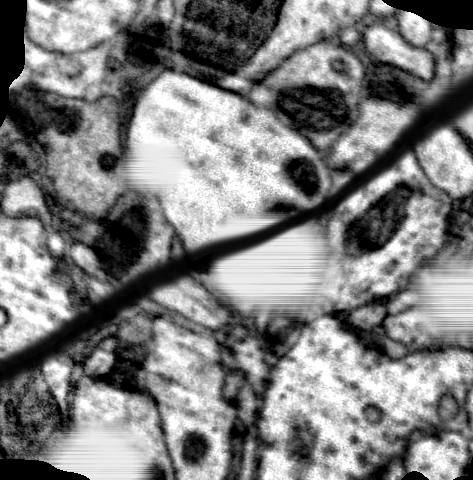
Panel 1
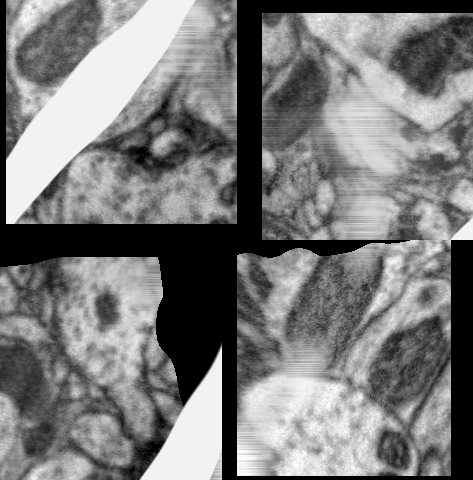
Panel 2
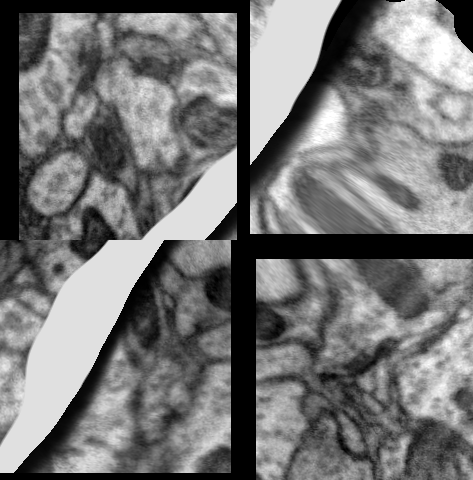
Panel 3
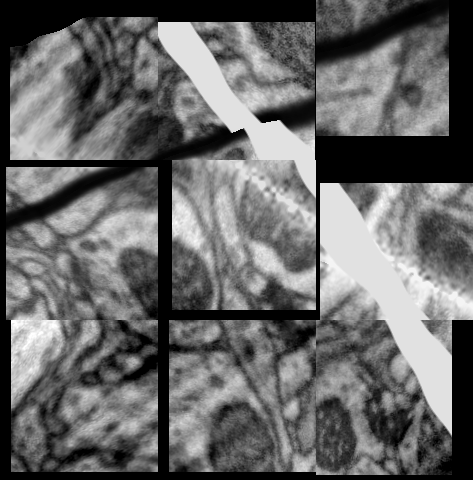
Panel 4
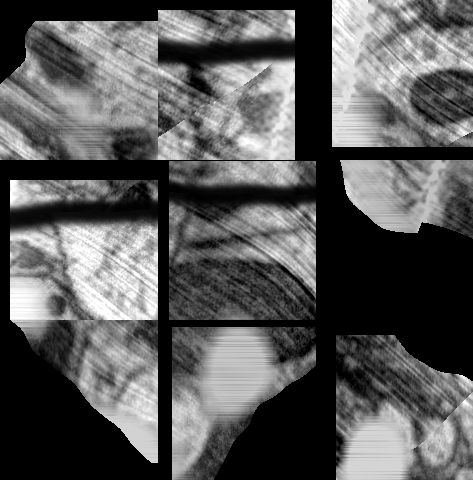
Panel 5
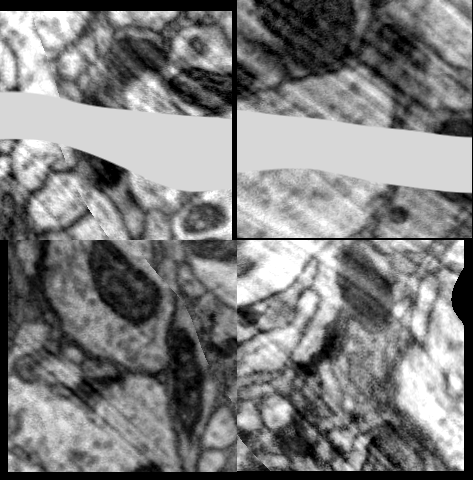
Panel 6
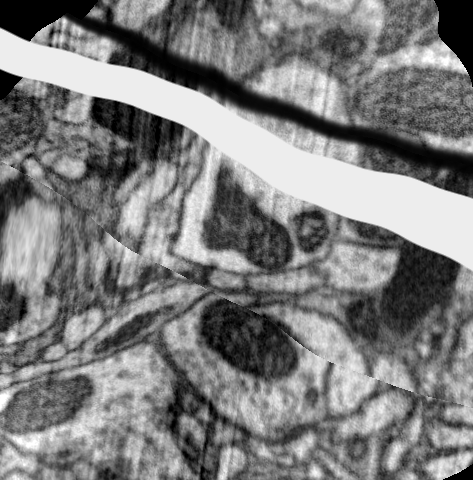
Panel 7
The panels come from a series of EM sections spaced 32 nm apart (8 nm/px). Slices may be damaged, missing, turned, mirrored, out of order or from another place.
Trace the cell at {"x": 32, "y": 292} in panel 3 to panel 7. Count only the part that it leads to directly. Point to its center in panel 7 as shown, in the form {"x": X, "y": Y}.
{"x": 204, "y": 413}

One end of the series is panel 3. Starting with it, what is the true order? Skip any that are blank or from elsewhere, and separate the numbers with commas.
3, 1, 5, 6, 2, 7, 4

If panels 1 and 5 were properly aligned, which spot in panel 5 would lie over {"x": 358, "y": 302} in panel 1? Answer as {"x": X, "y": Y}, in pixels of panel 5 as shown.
{"x": 388, "y": 46}

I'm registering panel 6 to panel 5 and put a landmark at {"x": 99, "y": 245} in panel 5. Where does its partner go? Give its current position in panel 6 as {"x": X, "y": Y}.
{"x": 311, "y": 215}

